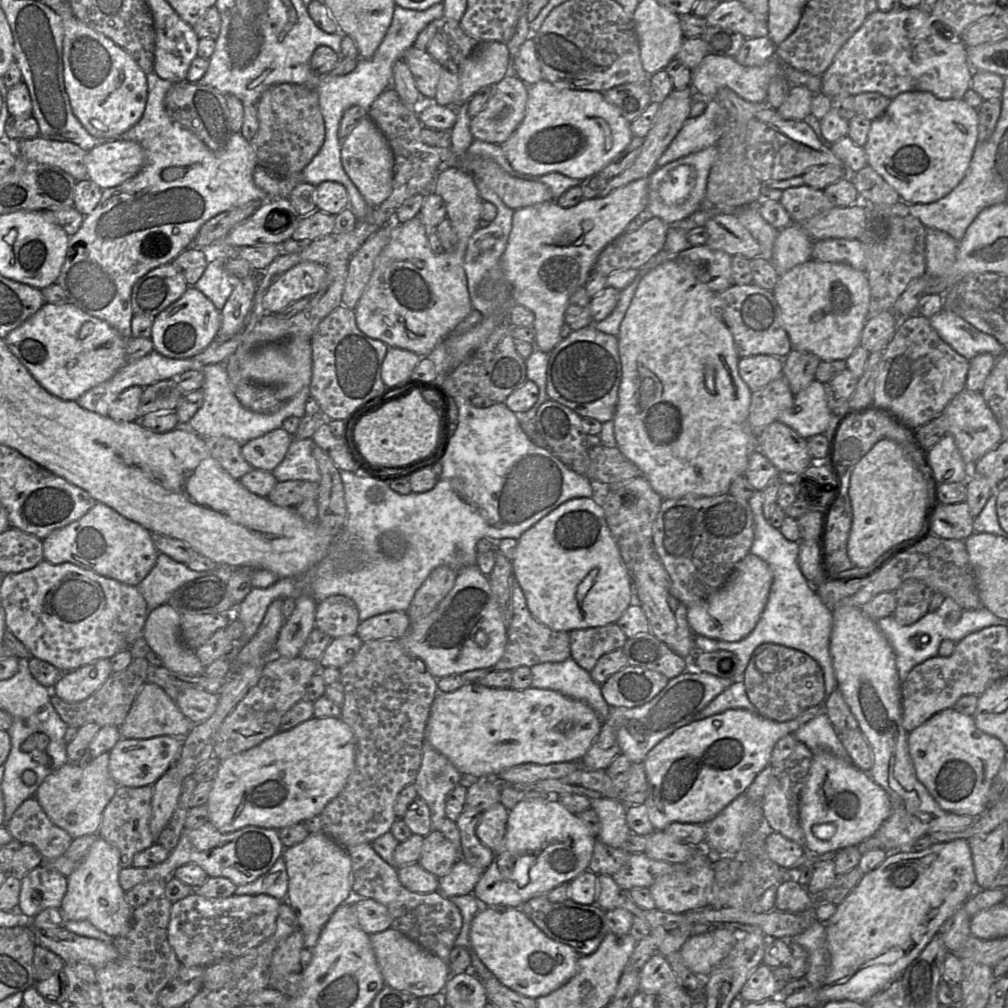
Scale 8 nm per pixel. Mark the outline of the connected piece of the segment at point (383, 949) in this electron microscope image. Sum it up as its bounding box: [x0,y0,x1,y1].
[369,928,448,998]

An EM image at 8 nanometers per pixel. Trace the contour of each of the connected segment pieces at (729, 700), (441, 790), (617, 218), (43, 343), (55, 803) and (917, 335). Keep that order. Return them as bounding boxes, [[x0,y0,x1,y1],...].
[[692,681,759,722],[414,739,463,830],[500,178,648,354],[4,302,154,401],[35,752,117,839],[873,314,969,433]]

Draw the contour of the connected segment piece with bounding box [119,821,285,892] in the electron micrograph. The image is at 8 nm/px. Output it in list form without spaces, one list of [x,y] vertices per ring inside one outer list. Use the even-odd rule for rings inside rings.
[[[210,821],[195,829],[184,828],[177,846],[162,863],[150,867],[122,867],[119,883],[126,892],[134,886],[153,880],[168,881],[177,868],[188,863],[198,864],[209,877],[225,877],[241,886],[265,874],[283,855],[285,847],[278,830],[246,826],[230,833],[219,832]]]

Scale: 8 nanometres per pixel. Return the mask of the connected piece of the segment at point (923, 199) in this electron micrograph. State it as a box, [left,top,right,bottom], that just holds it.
[864,91,979,204]

